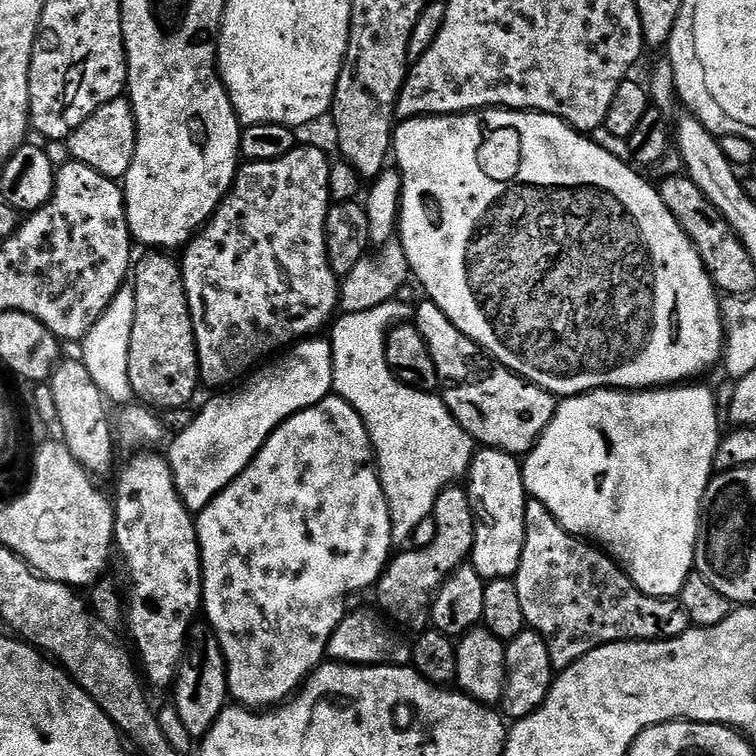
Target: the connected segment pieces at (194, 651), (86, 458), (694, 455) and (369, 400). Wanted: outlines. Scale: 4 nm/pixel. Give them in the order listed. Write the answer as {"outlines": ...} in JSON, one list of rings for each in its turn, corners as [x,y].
{"outlines":[[[[197,622],[188,631],[188,646],[184,649],[184,661],[176,674],[175,692],[174,707],[178,718],[182,718],[182,726],[186,726],[194,738],[207,734],[218,714],[229,703],[228,666],[224,662],[218,638],[206,622]]],[[[79,358],[61,359],[50,377],[54,406],[58,410],[58,429],[62,442],[74,454],[74,458],[93,477],[101,478],[112,468],[116,460],[116,444],[114,424],[108,421],[109,401],[105,400],[102,390],[94,386],[94,378],[90,378],[90,370],[86,370],[84,361]]],[[[688,382],[683,386],[661,386],[651,390],[621,390],[618,388],[598,388],[595,392],[583,392],[580,396],[569,396],[561,399],[556,406],[556,413],[540,436],[540,440],[532,451],[523,457],[524,489],[531,499],[542,502],[550,514],[572,536],[587,538],[595,542],[607,552],[624,573],[631,578],[634,586],[647,596],[661,598],[679,597],[686,578],[694,570],[696,562],[696,539],[700,533],[700,507],[704,501],[704,491],[708,481],[714,475],[712,463],[714,454],[720,445],[722,416],[716,413],[716,396],[707,388],[704,382]]],[[[395,298],[370,310],[361,310],[358,313],[345,312],[330,328],[332,386],[335,395],[342,397],[350,406],[354,406],[370,434],[376,470],[380,473],[380,485],[388,503],[392,543],[396,546],[407,545],[418,522],[435,513],[436,503],[445,488],[451,488],[467,477],[472,457],[478,451],[478,445],[472,439],[472,435],[457,422],[439,395],[420,392],[416,388],[406,386],[393,374],[386,362],[386,342],[390,329],[397,322],[411,317],[413,312],[412,304],[401,304]]]]}

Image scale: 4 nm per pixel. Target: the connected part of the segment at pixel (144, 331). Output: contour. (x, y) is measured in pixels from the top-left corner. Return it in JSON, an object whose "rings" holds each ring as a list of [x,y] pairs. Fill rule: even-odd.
{"rings":[[[152,250],[135,263],[132,287],[135,290],[135,318],[130,336],[130,355],[127,369],[133,395],[143,405],[156,410],[187,407],[200,387],[200,360],[197,358],[196,332],[193,330],[188,295],[185,292],[183,267],[171,257],[171,253]]]}

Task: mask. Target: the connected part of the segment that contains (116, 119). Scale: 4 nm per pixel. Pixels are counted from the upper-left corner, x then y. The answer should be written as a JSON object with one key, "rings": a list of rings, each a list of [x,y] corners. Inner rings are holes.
{"rings":[[[127,98],[106,102],[82,126],[73,130],[66,141],[69,157],[77,164],[90,166],[106,178],[120,182],[130,170],[136,153],[136,115],[132,101]]]}

